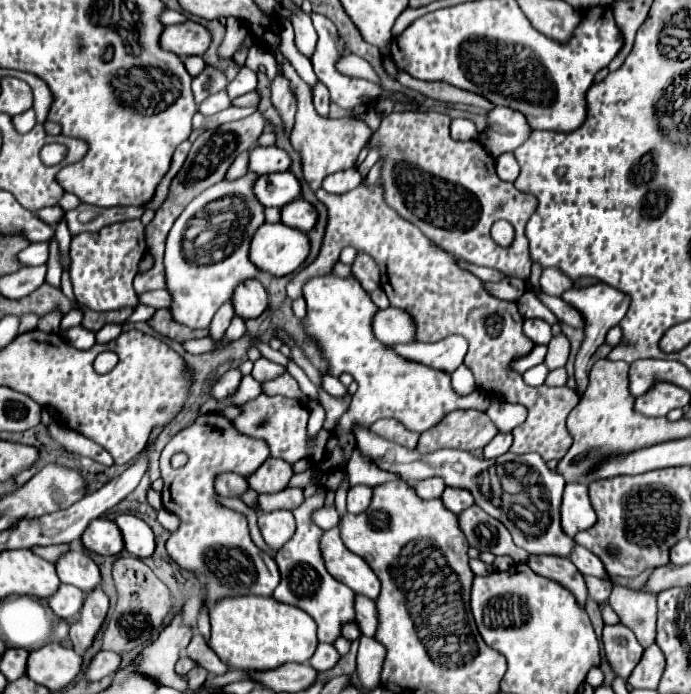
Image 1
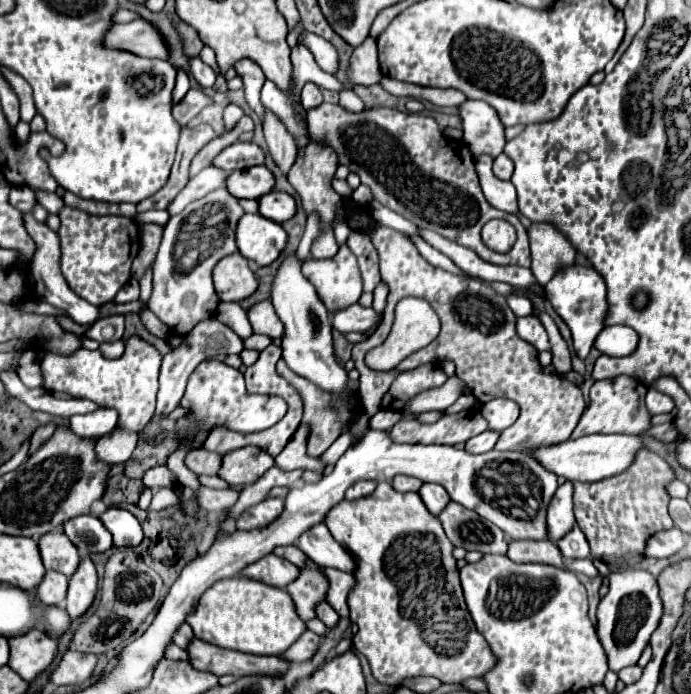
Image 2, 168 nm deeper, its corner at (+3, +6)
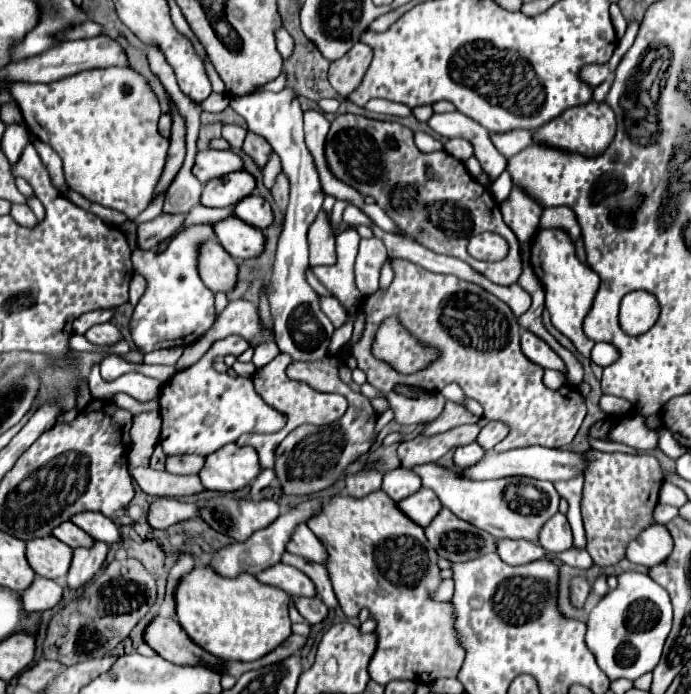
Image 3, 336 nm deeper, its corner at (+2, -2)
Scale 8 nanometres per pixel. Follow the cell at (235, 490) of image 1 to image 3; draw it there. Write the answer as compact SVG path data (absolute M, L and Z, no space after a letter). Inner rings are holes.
M169 456L165 462L165 470L171 474L197 474L205 464L201 456Z

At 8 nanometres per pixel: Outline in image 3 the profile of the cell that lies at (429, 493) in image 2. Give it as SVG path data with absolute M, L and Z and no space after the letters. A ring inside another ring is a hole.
M421 488L413 496L397 502L397 508L401 508L403 514L407 514L409 520L413 520L415 524L425 528L441 510L441 502L437 500L437 494L433 490Z

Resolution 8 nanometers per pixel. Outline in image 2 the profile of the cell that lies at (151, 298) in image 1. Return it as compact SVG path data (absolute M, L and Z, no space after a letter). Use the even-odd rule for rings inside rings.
M132 278L118 294L116 294L116 298L114 298L114 302L120 302L120 304L124 304L124 302L132 302L132 300L138 300L138 296L140 296L140 284Z

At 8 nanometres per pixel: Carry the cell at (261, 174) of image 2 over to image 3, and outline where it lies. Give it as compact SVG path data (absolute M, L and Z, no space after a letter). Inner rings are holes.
M245 170L231 172L225 178L227 178L225 184L221 182L221 178L209 180L205 184L203 194L201 194L203 206L209 206L209 208L231 206L231 204L237 204L237 200L249 196L255 190L255 178Z

